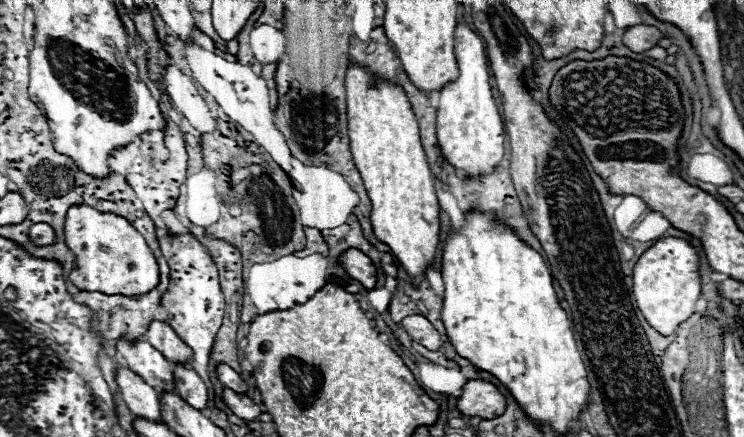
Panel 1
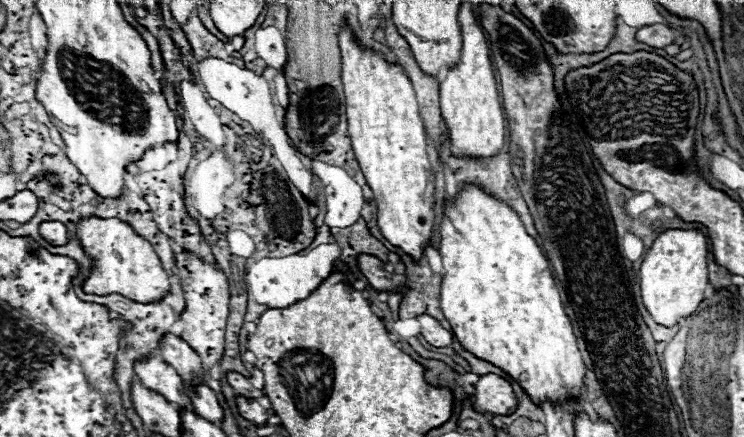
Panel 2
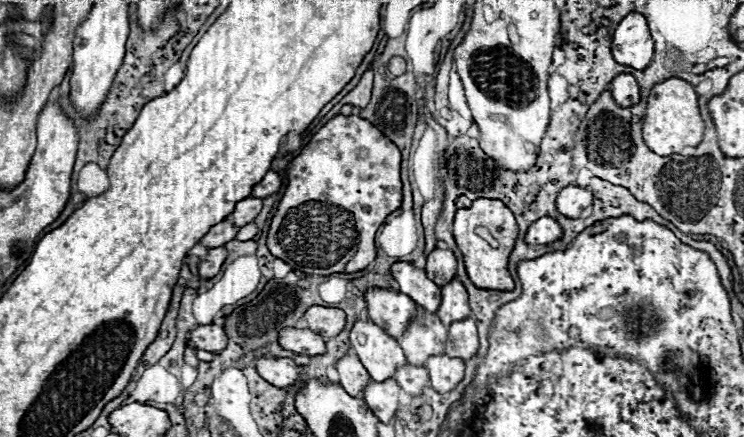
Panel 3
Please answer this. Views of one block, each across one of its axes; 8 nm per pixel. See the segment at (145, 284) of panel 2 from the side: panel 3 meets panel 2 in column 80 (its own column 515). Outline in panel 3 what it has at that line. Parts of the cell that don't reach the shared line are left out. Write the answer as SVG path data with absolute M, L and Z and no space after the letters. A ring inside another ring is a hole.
M478 198L470 208L462 208L456 212L454 218L454 238L458 248L464 254L464 264L468 278L478 286L478 288L488 288L488 290L514 290L514 280L508 270L508 258L514 250L516 238L518 238L518 224L514 214L508 210L508 206L502 200L492 200L492 198ZM482 226L486 228L496 240L498 248L492 248L486 240L482 240L476 234L476 228Z

